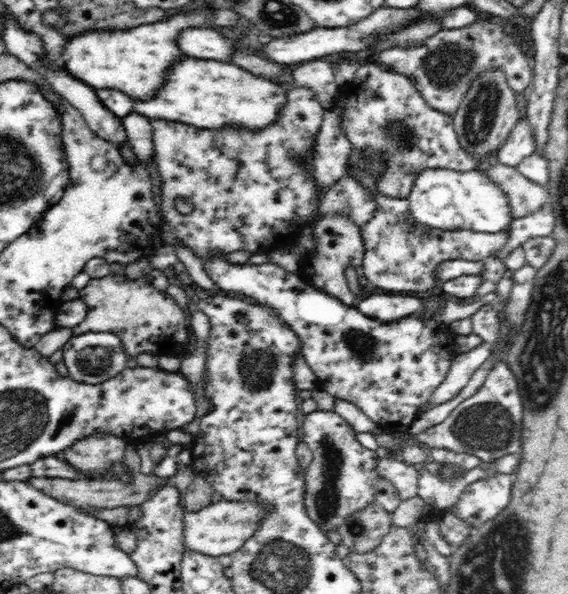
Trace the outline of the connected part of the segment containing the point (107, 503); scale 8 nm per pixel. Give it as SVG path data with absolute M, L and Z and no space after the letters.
M129 442L125 448L123 461L130 468L132 474L132 482L121 482L121 480L108 480L108 479L82 479L82 480L69 480L66 478L49 478L49 477L31 477L28 482L34 488L38 488L44 493L56 500L64 501L66 504L71 504L75 507L93 507L93 508L116 508L118 506L132 506L141 505L146 499L148 494L152 492L153 488L162 489L168 486L165 478L148 474L141 474L141 458L139 457L136 445Z

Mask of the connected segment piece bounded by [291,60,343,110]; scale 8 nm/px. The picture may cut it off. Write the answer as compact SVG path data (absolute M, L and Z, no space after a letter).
M308 61L291 67L295 87L309 88L326 110L334 106L337 96L343 91L336 82L335 69L328 62Z

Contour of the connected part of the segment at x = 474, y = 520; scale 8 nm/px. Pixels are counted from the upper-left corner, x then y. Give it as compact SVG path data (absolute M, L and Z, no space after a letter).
M496 473L470 484L453 506L453 513L472 530L496 518L510 504L516 476Z

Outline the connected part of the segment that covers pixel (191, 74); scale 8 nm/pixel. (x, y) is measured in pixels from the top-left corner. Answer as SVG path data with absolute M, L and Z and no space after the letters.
M188 55L181 57L178 64L174 64L168 70L168 79L158 90L158 94L146 100L136 99L134 101L134 113L149 119L172 120L196 128L219 129L232 125L232 127L242 127L242 129L255 131L275 121L280 109L285 105L287 87L281 84L255 76L235 64L227 64L220 60L200 60Z

